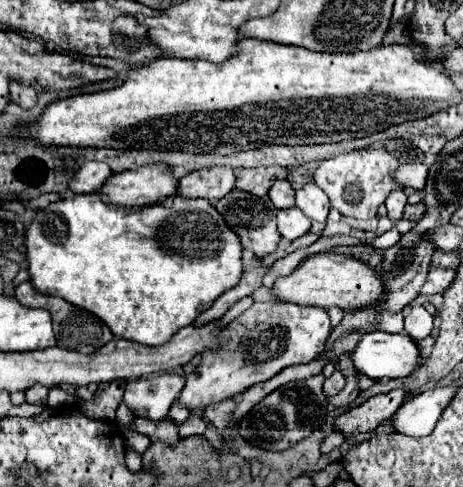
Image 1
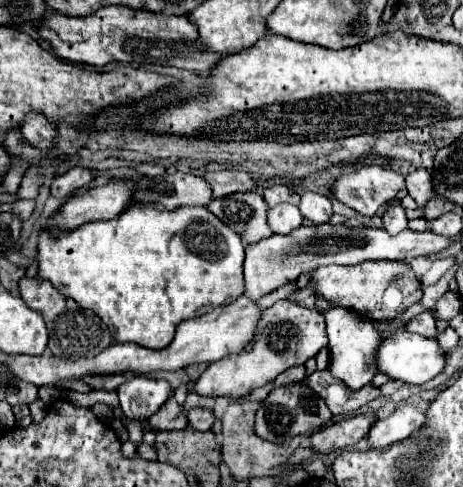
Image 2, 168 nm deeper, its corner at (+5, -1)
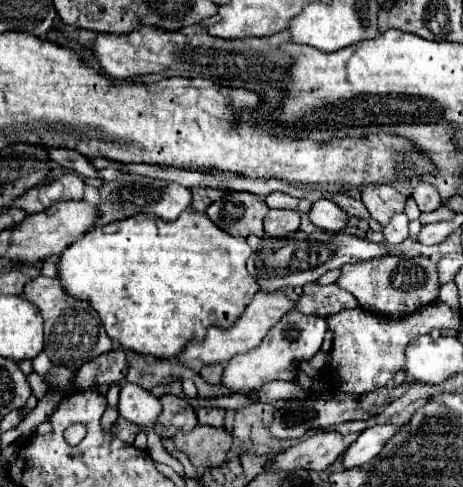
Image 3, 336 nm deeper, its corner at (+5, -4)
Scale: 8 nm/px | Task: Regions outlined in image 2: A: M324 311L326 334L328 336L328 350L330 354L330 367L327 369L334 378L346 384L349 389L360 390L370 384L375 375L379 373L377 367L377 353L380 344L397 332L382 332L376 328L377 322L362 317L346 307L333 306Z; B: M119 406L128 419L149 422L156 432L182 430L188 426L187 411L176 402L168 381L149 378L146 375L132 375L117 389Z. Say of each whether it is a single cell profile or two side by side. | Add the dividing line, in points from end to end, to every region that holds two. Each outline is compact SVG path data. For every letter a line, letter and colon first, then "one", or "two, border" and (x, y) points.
A: one
B: two, border (172, 396), (158, 408), (147, 420)

